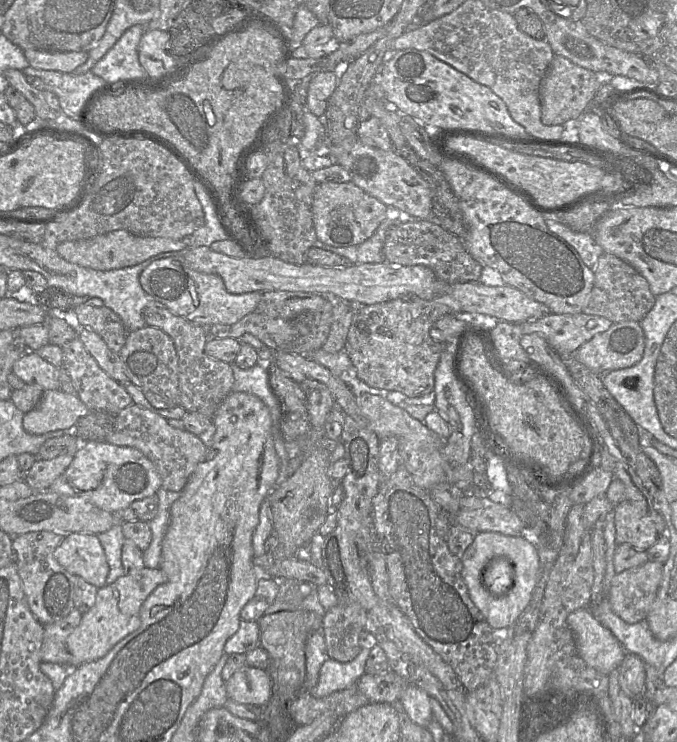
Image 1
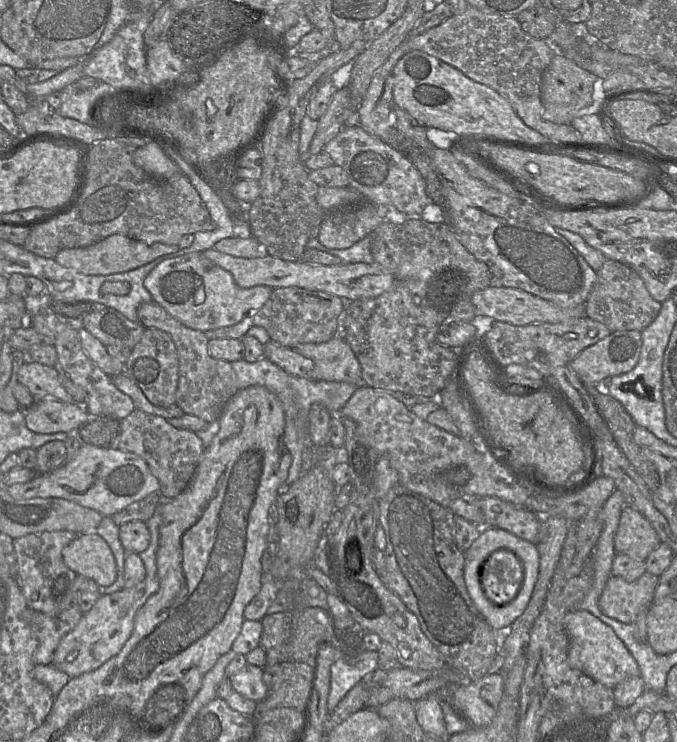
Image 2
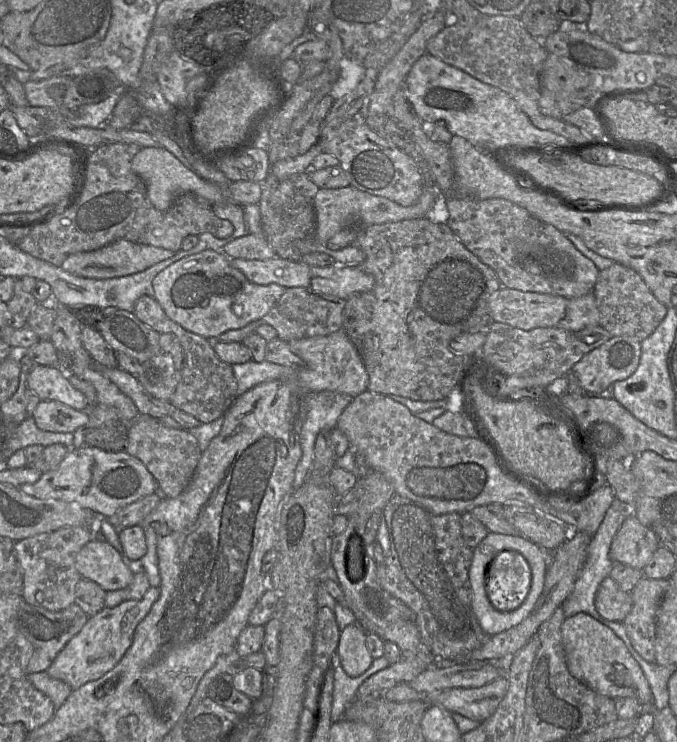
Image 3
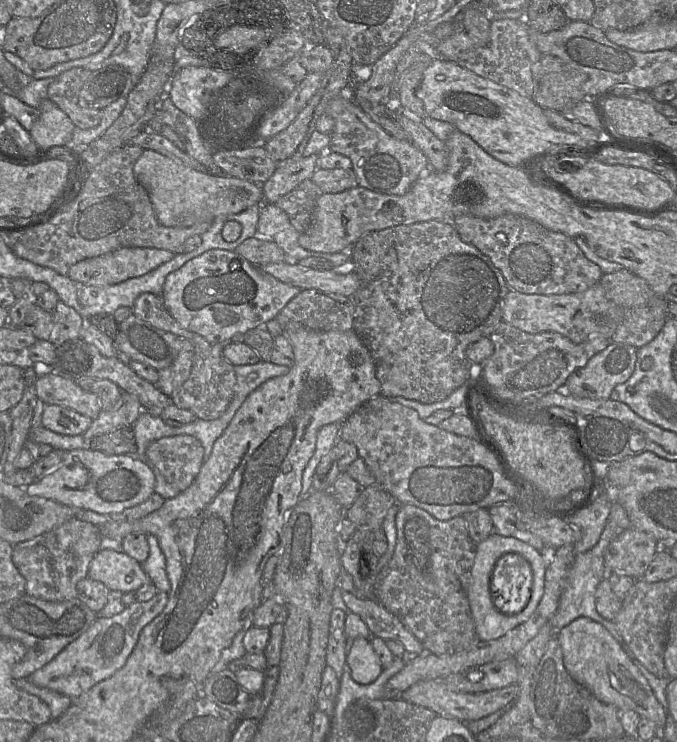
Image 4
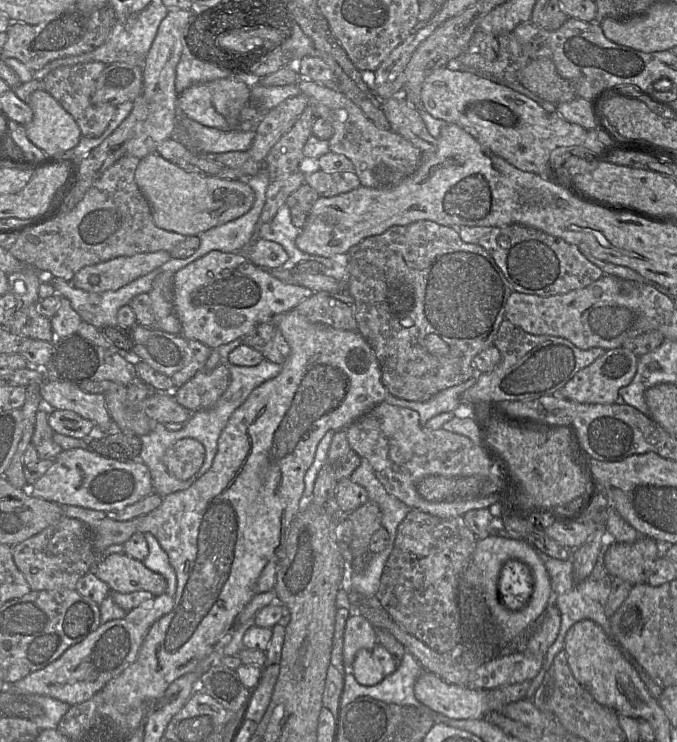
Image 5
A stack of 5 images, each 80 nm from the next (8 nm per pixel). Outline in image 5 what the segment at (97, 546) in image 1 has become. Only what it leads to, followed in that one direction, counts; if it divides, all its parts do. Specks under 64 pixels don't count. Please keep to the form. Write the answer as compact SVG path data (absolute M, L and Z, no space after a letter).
M125 553L102 554L98 557L93 572L109 586L111 592L148 591L159 596L167 588L167 581L161 574L151 571L142 561Z

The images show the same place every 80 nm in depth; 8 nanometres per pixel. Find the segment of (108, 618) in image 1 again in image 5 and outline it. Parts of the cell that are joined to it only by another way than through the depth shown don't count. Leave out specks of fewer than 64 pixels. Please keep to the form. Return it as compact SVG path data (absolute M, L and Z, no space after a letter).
M166 593L129 611L124 618L102 623L84 640L69 647L57 660L27 677L8 684L6 691L45 695L71 706L87 701L137 659L152 625L174 606L174 596Z

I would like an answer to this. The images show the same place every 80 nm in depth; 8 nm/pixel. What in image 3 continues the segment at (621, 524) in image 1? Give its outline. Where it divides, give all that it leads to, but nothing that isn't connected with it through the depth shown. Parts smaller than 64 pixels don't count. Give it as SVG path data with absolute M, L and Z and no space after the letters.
M630 515L614 536L609 556L613 562L643 570L660 545L653 529L641 524L636 515Z

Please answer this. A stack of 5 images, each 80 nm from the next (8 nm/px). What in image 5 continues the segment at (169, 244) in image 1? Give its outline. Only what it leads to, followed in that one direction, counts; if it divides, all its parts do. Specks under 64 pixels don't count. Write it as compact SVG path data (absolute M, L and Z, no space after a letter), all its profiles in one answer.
M167 251L121 256L80 269L70 283L92 293L118 290L171 259Z

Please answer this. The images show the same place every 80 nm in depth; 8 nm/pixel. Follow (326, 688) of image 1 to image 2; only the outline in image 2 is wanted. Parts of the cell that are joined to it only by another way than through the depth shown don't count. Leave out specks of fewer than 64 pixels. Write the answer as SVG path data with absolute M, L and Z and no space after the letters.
M365 650L360 660L351 664L343 658L331 666L330 692L327 701L328 712L332 712L343 697L369 674L377 670L378 652Z

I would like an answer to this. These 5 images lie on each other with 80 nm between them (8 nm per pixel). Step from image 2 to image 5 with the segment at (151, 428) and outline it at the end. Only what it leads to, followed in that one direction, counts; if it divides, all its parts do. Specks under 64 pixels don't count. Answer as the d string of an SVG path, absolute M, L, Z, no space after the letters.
M183 438L167 449L163 463L171 476L188 480L199 471L204 457L204 446L198 440Z

